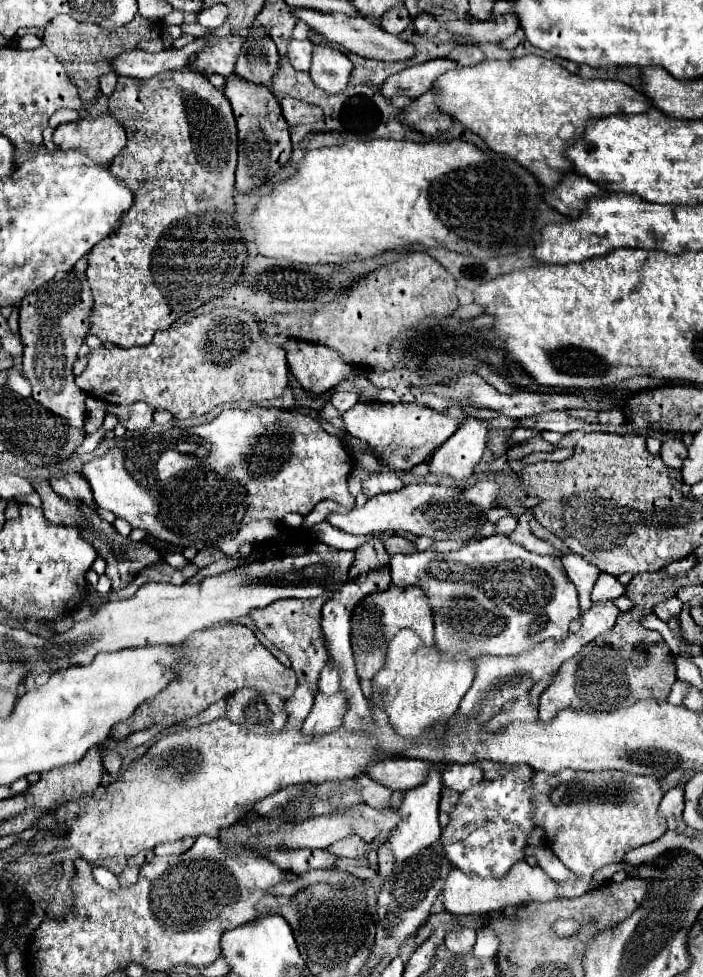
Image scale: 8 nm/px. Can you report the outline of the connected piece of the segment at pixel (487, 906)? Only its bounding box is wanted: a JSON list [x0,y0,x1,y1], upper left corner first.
[444,860,558,916]

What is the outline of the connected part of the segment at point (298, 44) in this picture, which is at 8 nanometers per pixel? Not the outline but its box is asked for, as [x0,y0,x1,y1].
[288,38,314,72]

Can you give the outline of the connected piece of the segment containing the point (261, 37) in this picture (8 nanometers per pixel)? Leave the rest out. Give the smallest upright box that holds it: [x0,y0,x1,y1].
[236,26,278,86]

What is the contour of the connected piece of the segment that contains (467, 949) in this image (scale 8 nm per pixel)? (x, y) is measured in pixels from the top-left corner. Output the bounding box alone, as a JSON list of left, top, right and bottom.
[444,928,476,956]

